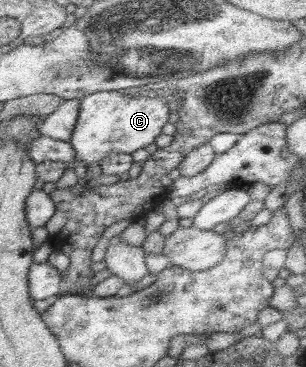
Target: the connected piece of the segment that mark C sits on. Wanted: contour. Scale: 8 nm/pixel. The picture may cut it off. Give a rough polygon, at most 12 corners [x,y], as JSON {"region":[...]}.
{"region":[[99,91],[80,101],[72,139],[86,167],[163,134],[162,93]]}

